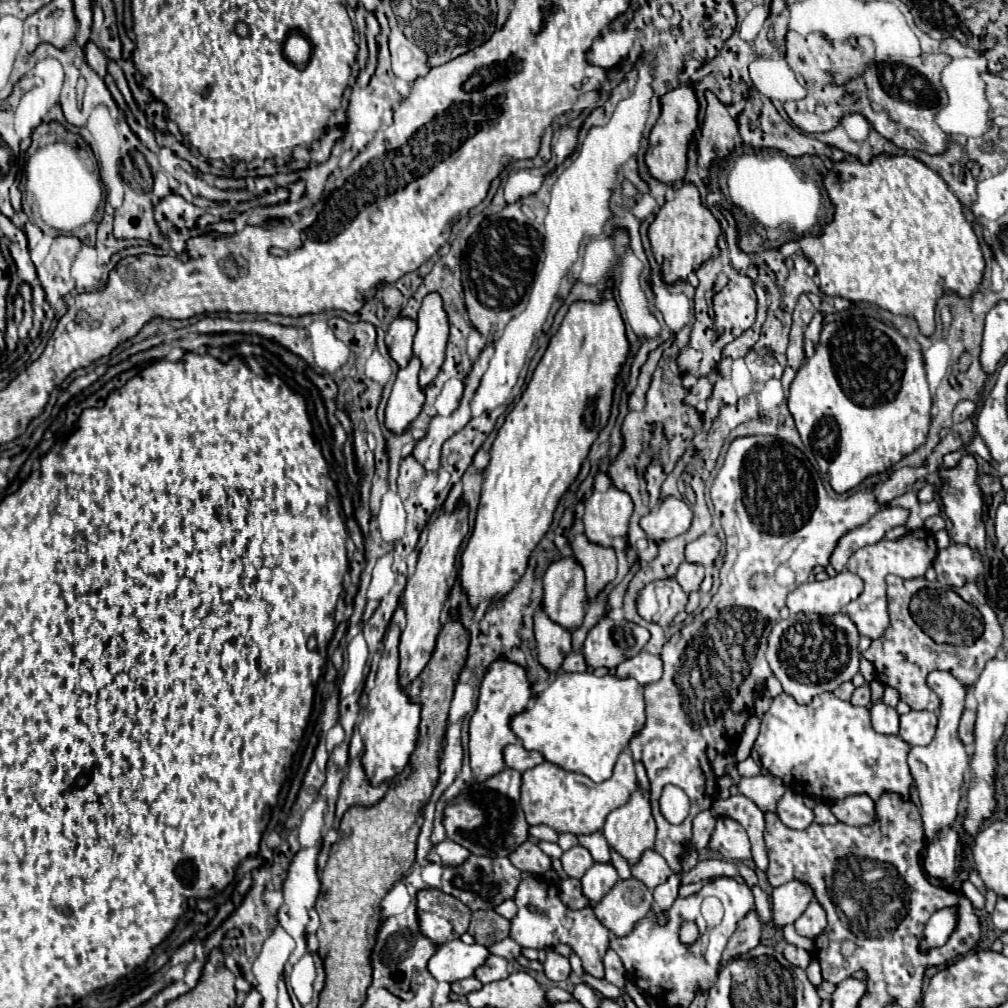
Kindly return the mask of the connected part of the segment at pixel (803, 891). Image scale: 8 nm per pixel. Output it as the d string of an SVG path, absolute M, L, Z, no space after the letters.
M789 881L781 887L775 887L771 899L773 899L773 917L769 925L783 927L795 923L803 915L809 901L813 899L813 889L803 881Z

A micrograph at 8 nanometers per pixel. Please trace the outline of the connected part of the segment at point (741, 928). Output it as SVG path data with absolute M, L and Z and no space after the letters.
M751 909L745 915L745 919L739 921L735 933L729 937L725 957L739 957L741 953L749 953L753 947L757 947L761 939L761 929L763 929L761 917L755 909Z

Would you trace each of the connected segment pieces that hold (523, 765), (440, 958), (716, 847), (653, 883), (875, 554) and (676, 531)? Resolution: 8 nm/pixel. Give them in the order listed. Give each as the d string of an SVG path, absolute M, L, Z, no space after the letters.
M513 743L513 745L507 745L503 749L503 759L505 759L505 765L511 767L511 769L517 769L517 771L525 771L525 769L531 769L539 763L543 763L545 759L541 757L541 753L531 753L527 749L523 749L521 743Z
M455 939L439 945L437 953L429 959L427 969L437 981L455 983L459 979L471 977L475 969L485 963L487 957L487 947L479 943L465 945L461 939Z
M717 817L717 825L709 839L707 849L711 853L721 853L725 859L733 859L733 861L751 859L749 835L737 821L729 817Z
M647 849L641 855L641 859L635 865L631 865L631 875L643 881L649 889L655 889L659 883L667 881L667 877L671 875L671 869L655 849Z
M925 527L915 529L915 531L907 531L901 539L895 539L895 541L881 539L879 543L867 545L867 547L863 547L863 549L859 549L859 551L855 551L851 555L847 569L857 573L863 579L865 589L863 589L863 593L855 601L851 601L845 607L845 613L849 617L853 617L853 621L855 621L855 625L857 625L861 635L877 639L877 637L881 637L881 633L889 625L887 599L885 599L885 577L889 573L897 573L901 577L923 577L925 571L931 567L935 555L937 555L935 537Z
M665 497L649 515L641 519L641 529L649 539L661 541L685 533L691 525L693 513L683 499Z

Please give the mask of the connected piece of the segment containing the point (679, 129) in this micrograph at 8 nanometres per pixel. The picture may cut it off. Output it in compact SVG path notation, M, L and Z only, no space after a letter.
M689 85L673 89L661 97L661 117L651 129L649 149L645 151L645 165L653 179L661 183L671 183L671 185L675 185L677 181L683 181L685 165L687 165L687 145L697 129L697 109L699 109L699 103Z

